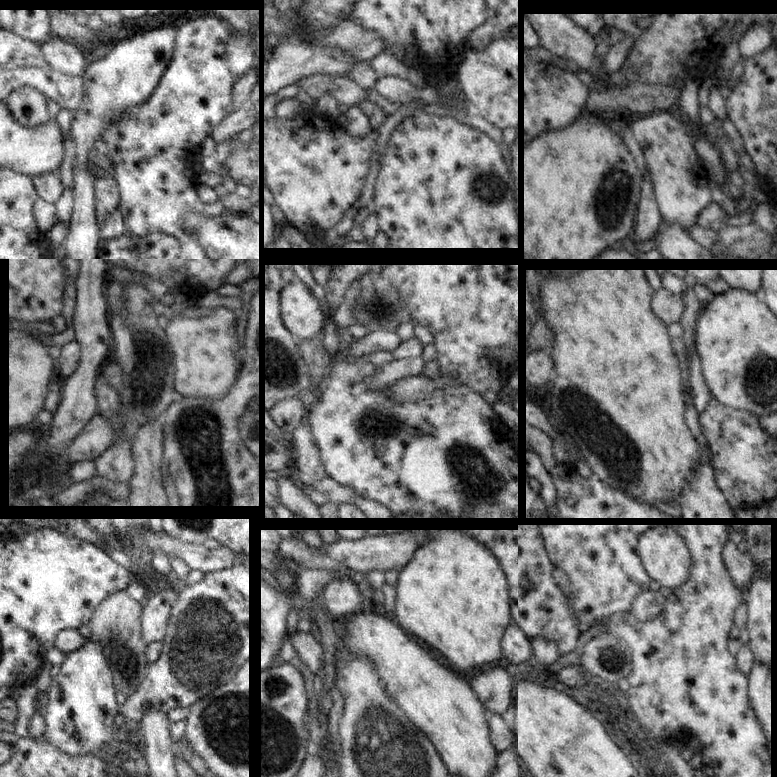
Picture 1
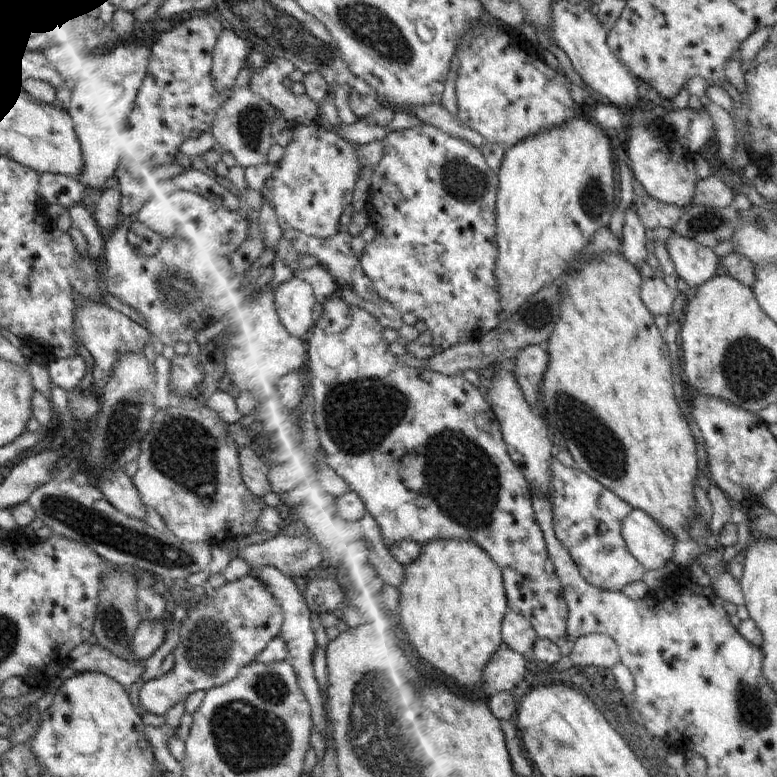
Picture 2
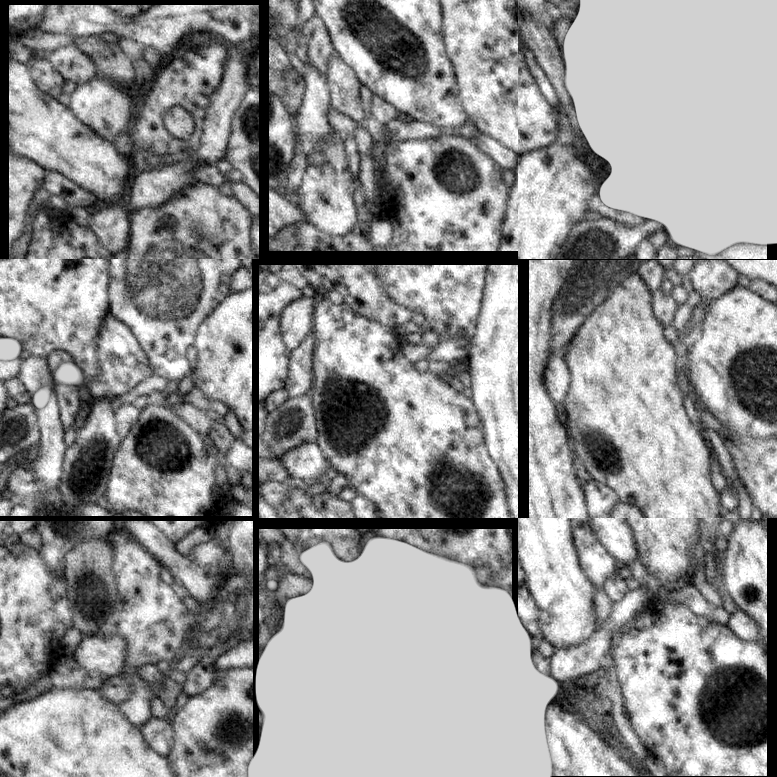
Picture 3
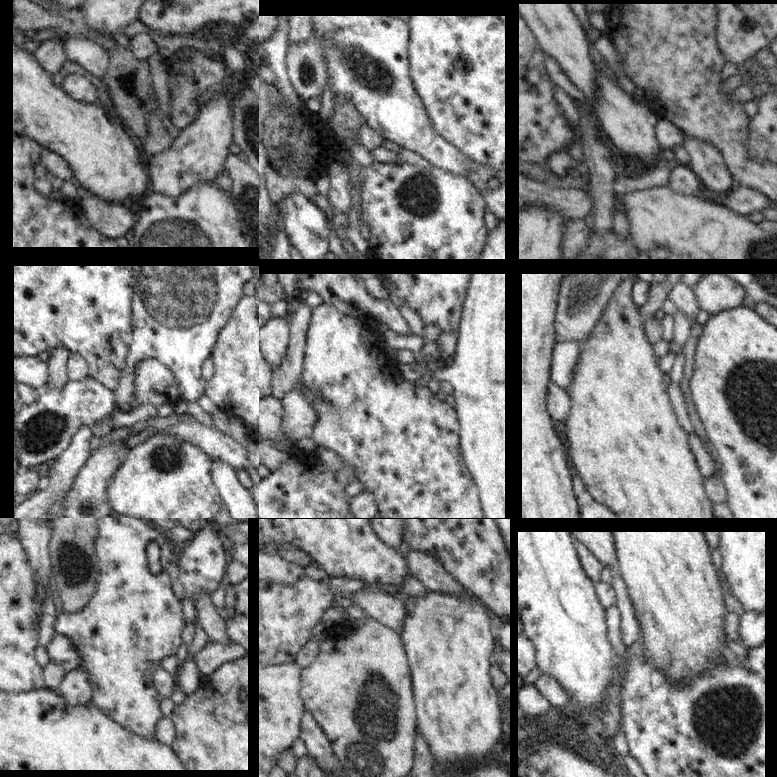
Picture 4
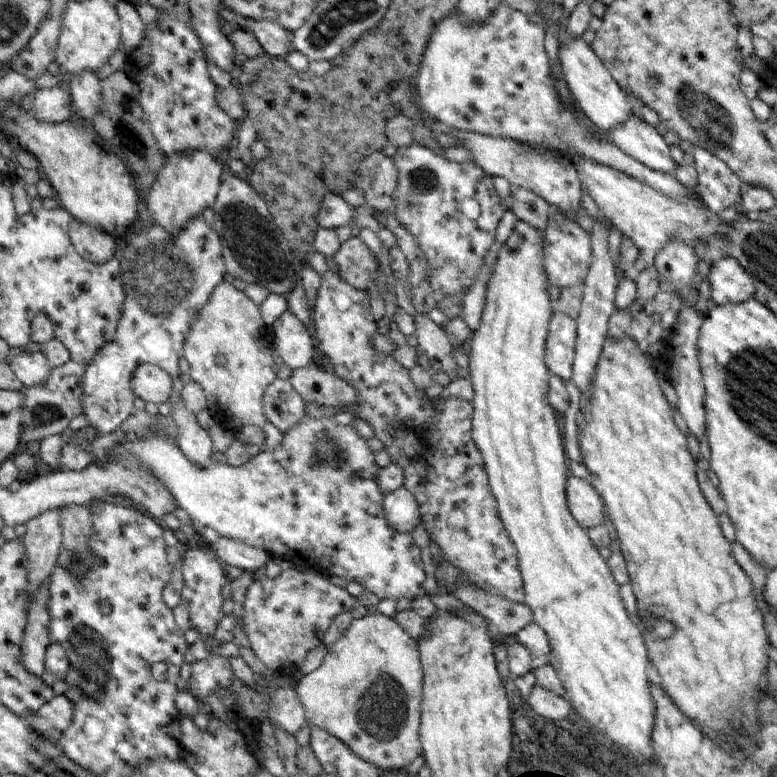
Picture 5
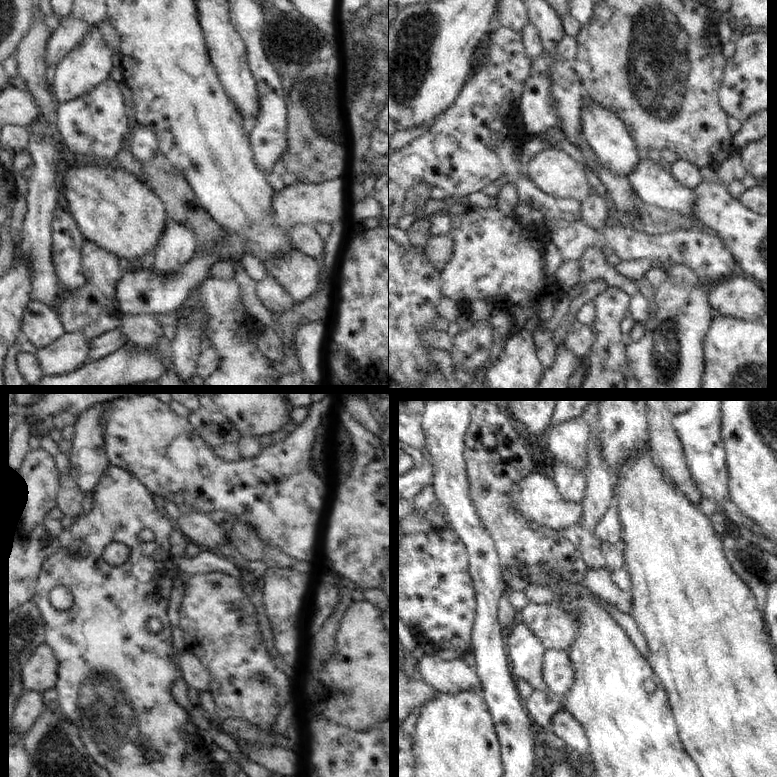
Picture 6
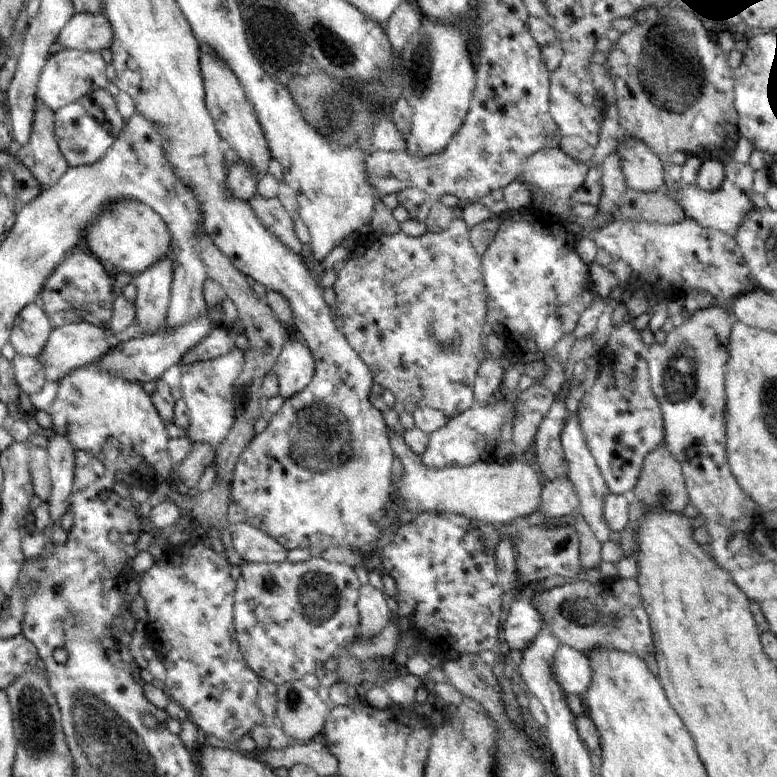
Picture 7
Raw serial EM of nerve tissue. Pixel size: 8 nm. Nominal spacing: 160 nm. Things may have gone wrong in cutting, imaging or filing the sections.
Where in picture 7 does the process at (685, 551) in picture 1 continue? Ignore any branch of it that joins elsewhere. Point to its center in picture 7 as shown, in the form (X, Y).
(497, 494)

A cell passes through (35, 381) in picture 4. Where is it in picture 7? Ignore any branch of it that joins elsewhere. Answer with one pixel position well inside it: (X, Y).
(69, 348)

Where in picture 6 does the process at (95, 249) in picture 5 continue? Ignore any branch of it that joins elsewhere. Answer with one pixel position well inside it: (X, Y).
(95, 310)

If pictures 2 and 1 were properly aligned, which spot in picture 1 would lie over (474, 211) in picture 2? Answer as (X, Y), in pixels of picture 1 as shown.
(482, 205)

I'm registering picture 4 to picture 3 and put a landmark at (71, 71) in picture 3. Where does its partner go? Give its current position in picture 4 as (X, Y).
(76, 54)

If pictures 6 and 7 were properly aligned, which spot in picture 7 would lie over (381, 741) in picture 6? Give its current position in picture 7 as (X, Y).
(393, 736)

